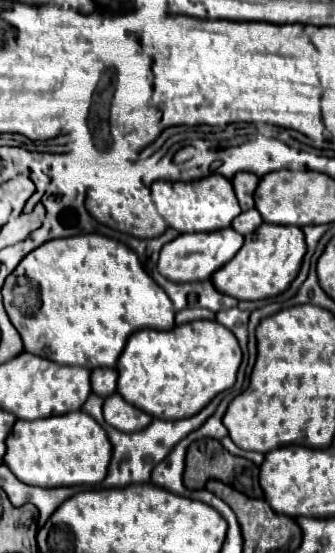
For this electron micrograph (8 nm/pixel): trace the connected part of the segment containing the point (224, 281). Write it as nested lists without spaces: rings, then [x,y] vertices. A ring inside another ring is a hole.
[[[262,223],[254,233],[246,235],[246,241],[238,251],[238,255],[212,275],[212,283],[214,287],[218,287],[218,291],[236,297],[240,301],[274,297],[286,291],[288,285],[296,279],[304,253],[306,253],[306,241],[302,229]]]

